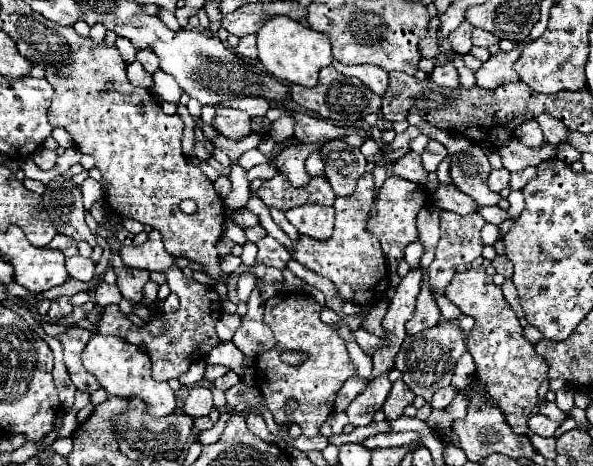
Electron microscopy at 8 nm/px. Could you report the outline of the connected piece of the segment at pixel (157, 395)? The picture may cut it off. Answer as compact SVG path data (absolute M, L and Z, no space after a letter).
M93 333L87 347L81 353L83 357L83 365L89 373L93 373L101 387L109 393L109 395L117 395L117 397L139 397L147 403L147 411L153 417L163 417L163 415L171 415L177 407L175 403L175 393L169 387L169 383L157 383L151 377L151 359L147 353L143 353L137 345L127 343L125 339L119 339L115 335L99 335Z

